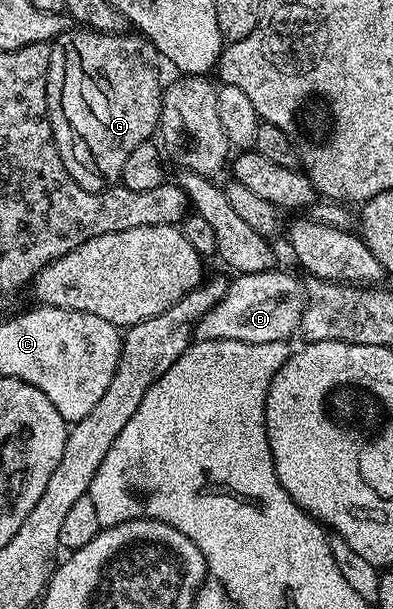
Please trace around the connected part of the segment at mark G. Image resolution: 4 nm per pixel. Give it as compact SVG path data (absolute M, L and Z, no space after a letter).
M78 26L71 31L61 32L50 44L50 65L48 66L48 74L46 75L46 105L48 106L48 114L50 115L54 144L58 147L58 153L68 170L68 174L72 174L72 178L84 190L102 192L108 187L117 185L122 179L124 162L128 158L128 154L132 154L132 150L136 150L136 146L147 143L153 137L150 136L153 132L155 135L159 131L162 118L162 90L164 80L158 77L157 63L159 64L159 61L156 59L153 44L141 34L95 32L87 27Z

